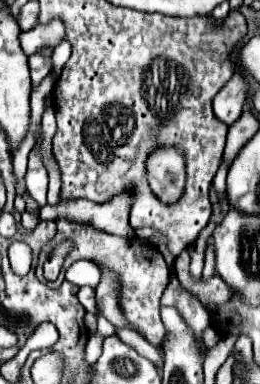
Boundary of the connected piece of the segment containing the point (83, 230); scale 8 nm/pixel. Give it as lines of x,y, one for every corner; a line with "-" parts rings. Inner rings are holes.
58,219
56,225
58,225
58,231
56,231
56,237
52,239
54,245
64,243
64,241
72,241
72,251
66,255
66,261
62,265
62,275
70,267
70,261
78,261
78,259
96,261
96,263
102,263
102,265
114,269
118,273
118,277
122,279
122,301
120,303
126,313
126,319
152,345
160,345
160,341
164,337
164,323
160,319
160,297
168,285
168,267
166,267
164,257
158,251
158,247
152,245
150,241
142,243
136,237
110,235
106,231
92,227
92,225
72,223
68,219

